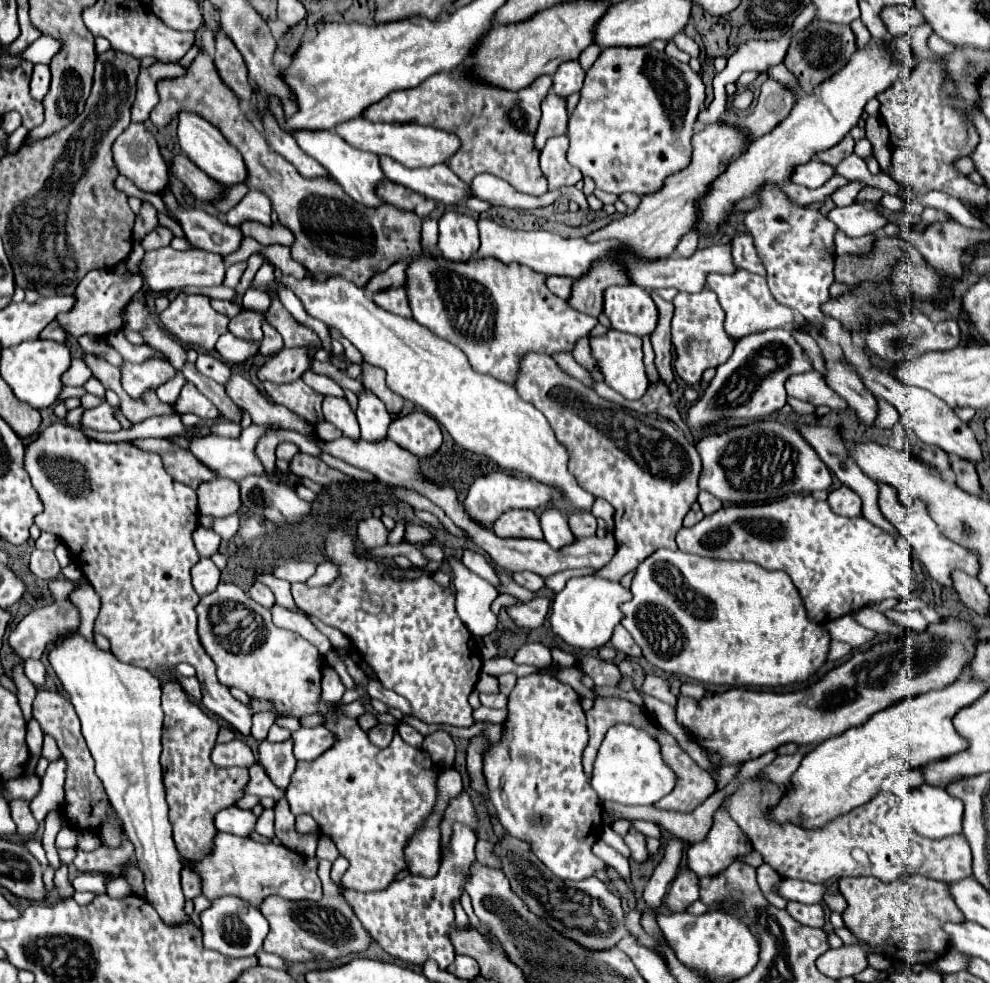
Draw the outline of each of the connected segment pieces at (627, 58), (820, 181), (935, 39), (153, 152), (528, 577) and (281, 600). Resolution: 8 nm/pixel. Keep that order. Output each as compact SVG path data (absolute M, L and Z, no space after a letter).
M619 46L619 48L605 48L601 52L601 56L597 58L597 62L587 70L587 78L585 78L585 86L581 90L581 100L577 104L577 108L573 110L571 114L571 120L569 120L569 152L567 152L567 160L577 166L583 176L591 176L595 180L595 186L603 192L609 192L609 194L615 194L615 196L621 196L623 192L631 192L631 194L637 194L637 196L647 196L647 194L655 194L659 192L659 188L663 188L663 182L667 176L687 168L687 162L691 162L691 136L693 136L693 128L695 128L695 120L699 116L699 112L705 108L705 84L701 82L701 76L695 74L689 64L683 64L675 58L669 58L665 52L657 52L649 46L639 46L639 48L625 48L625 46Z
M809 160L807 164L801 164L801 166L795 166L791 176L789 176L789 182L793 184L803 184L807 188L819 188L823 186L831 176L835 174L835 170L829 166L829 164L823 164L821 160Z
M931 34L929 36L929 48L935 52L935 54L947 54L947 52L951 52L955 46L953 44L947 44L941 36L937 36L937 34Z
M131 124L115 140L113 158L119 174L131 178L145 192L161 192L169 182L159 146L143 124Z
M515 572L513 578L517 584L521 584L523 588L527 588L531 592L539 592L541 588L545 588L545 578L537 576L533 572Z
M261 574L261 576L257 576L257 578L273 590L275 600L277 600L279 606L283 606L283 608L287 608L287 610L293 610L293 612L297 612L297 614L301 614L301 616L307 616L303 610L299 610L299 608L295 606L293 596L291 596L291 590L289 590L289 584L287 584L285 580L277 580L277 578L271 576L271 574Z

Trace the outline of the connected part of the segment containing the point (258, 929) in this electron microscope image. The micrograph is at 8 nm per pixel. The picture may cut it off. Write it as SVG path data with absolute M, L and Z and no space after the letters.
M223 896L215 900L211 908L201 914L201 930L207 948L217 950L229 958L243 958L257 954L269 932L269 924L257 908L251 908L249 904L245 904L235 896Z

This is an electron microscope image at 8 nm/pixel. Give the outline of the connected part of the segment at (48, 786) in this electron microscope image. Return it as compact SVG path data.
M61 758L49 764L45 776L41 778L41 792L30 802L30 810L37 822L43 822L43 818L51 810L61 810L63 786L65 786L65 760Z

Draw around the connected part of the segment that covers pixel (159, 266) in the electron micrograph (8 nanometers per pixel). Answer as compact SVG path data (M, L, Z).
M171 246L145 252L139 264L139 276L151 292L167 292L167 290L183 290L185 286L219 286L225 276L225 264L221 256L205 252L205 250L187 250L177 252Z

